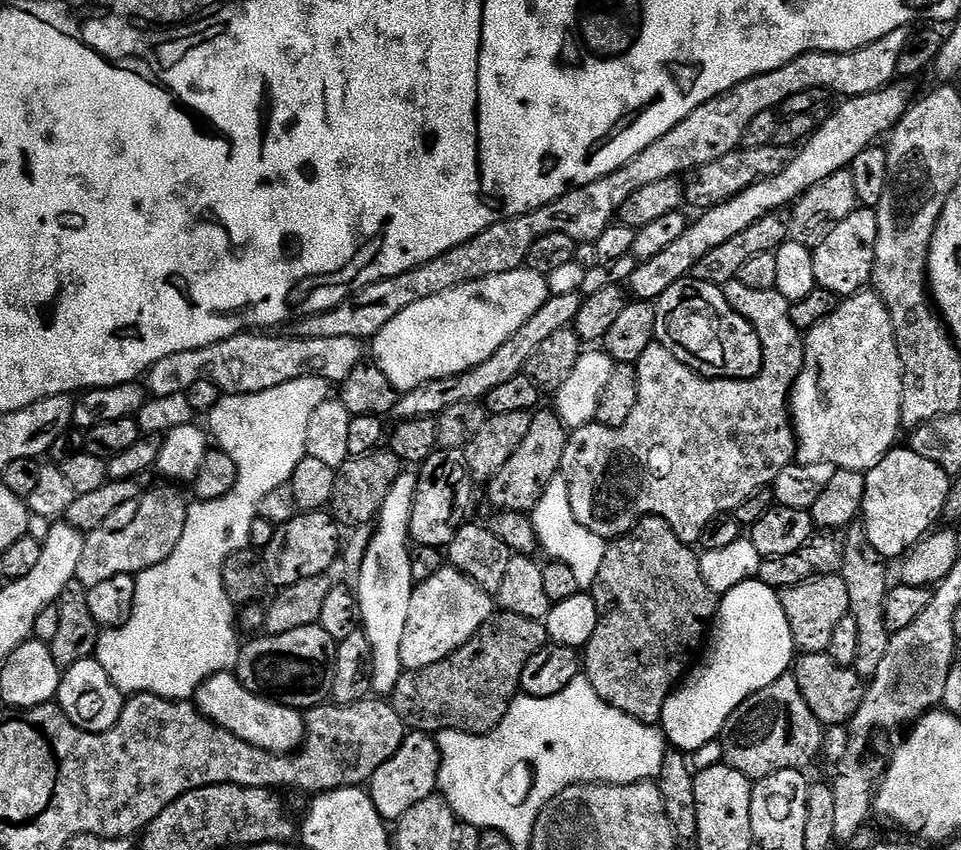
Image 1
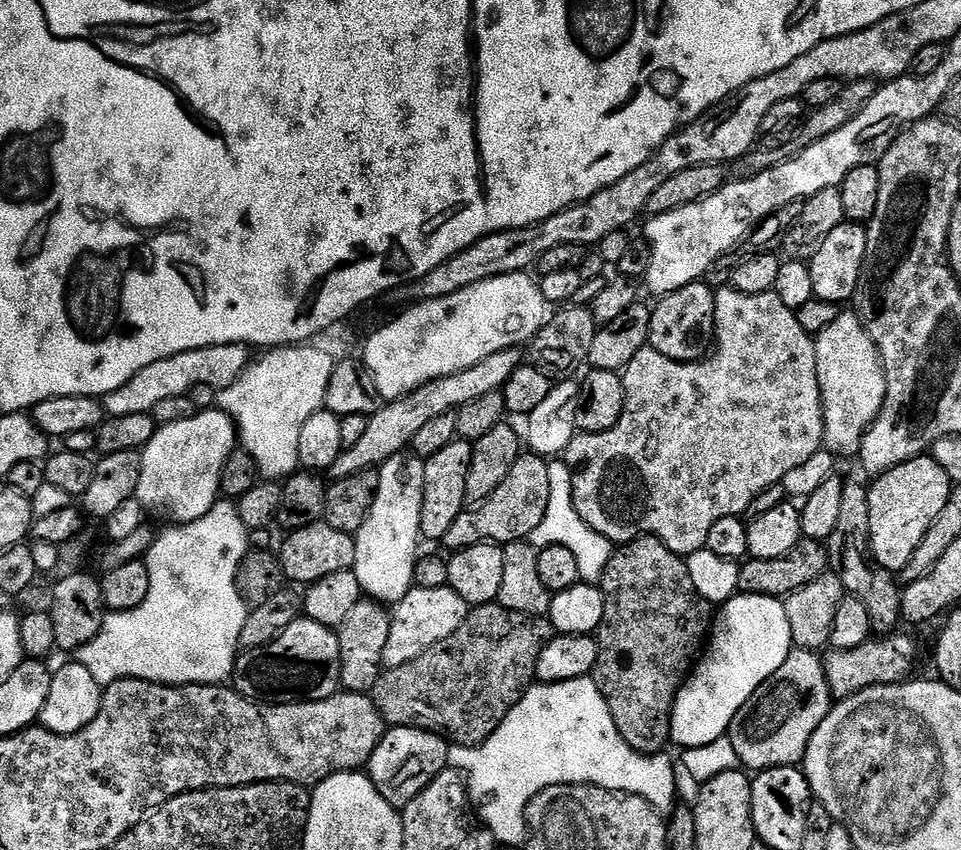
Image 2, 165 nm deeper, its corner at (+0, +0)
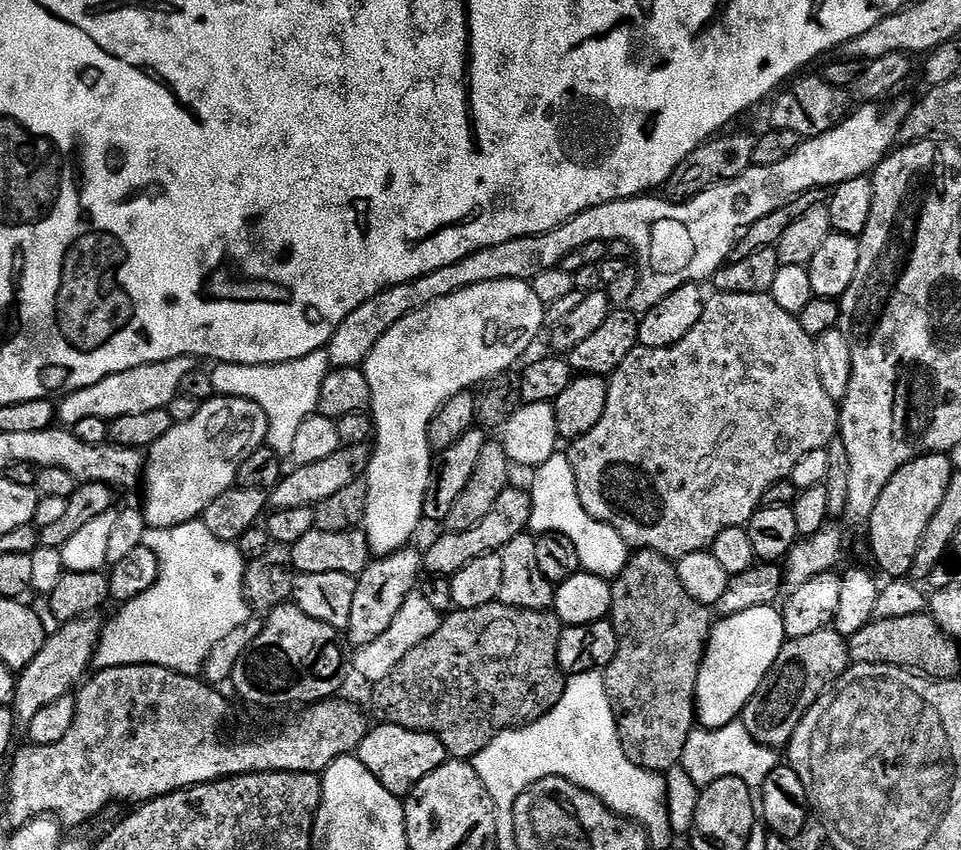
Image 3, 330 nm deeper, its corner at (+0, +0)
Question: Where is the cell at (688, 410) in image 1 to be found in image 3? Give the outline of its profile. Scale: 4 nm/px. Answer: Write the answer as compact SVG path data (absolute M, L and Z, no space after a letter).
M716 292L707 297L702 318L698 318L698 326L694 326L694 330L690 330L690 334L686 334L686 338L682 338L682 342L678 342L669 348L642 348L638 346L633 352L626 354L626 362L622 362L622 366L618 366L618 370L612 373L608 380L606 414L602 414L602 419L598 421L598 426L594 426L594 430L590 430L590 434L582 434L582 438L571 441L569 448L572 449L567 449L566 455L570 466L574 470L574 482L578 486L578 498L582 502L586 514L590 514L595 520L600 520L604 524L609 524L614 530L618 530L618 534L633 549L657 552L675 562L681 560L686 554L694 554L695 552L703 552L711 549L714 538L718 538L718 534L722 534L722 530L745 527L749 518L752 517L752 515L756 513L756 509L760 507L762 494L766 494L766 490L770 490L770 486L774 482L789 479L794 470L794 466L798 466L798 462L802 462L802 458L806 458L806 454L810 454L814 450L827 448L830 441L837 439L839 431L840 410L837 401L832 400L830 394L826 394L826 386L822 386L822 378L818 374L816 341L810 334L806 334L806 330L802 330L799 319L797 319L793 313L782 310L782 306L778 306L778 302L774 302L772 295L767 292L763 292L762 294L730 294L729 292Z

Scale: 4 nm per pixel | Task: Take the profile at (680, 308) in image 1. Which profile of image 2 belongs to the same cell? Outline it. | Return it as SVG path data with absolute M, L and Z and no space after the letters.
M704 282L679 288L652 308L648 343L671 360L699 360L707 357L716 331L716 292Z

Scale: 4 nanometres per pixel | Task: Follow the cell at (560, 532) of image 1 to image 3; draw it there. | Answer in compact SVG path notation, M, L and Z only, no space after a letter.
M567 455L551 456L545 464L535 469L530 485L532 494L531 531L536 534L557 532L570 542L574 542L574 550L578 550L578 558L583 571L593 576L615 578L626 566L630 555L630 546L609 524L595 520L582 506L578 498L578 486L574 482L574 470L570 466Z

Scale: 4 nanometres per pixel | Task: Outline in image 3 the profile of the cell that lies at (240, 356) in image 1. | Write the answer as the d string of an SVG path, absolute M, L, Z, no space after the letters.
M183 356L110 374L102 378L102 382L94 382L94 386L86 386L77 392L67 393L58 404L59 423L71 426L82 422L82 418L102 418L111 422L126 414L146 414L146 410L167 408L168 403L179 393L182 378L197 371L197 368L197 361L193 357Z

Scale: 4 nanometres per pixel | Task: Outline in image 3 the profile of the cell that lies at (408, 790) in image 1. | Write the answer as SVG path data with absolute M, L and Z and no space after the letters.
M377 723L369 727L368 732L362 738L358 749L358 758L390 794L401 798L407 797L426 774L434 774L438 766L445 764L450 759L446 746L434 734L426 734L418 730L406 730L402 726Z

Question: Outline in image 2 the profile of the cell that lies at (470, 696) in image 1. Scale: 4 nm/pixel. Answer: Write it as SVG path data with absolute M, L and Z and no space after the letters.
M499 602L481 604L473 607L471 611L469 611L468 616L462 622L462 626L458 626L458 630L454 630L454 634L450 634L450 638L446 638L442 642L430 646L425 652L418 654L418 658L414 658L402 666L381 671L378 682L371 690L371 698L378 706L380 717L384 720L385 725L395 726L397 728L421 728L427 732L433 732L434 734L444 737L445 740L456 746L479 746L491 738L494 730L498 730L498 726L510 714L510 710L522 699L525 692L532 687L536 680L538 654L542 654L542 650L552 640L553 635L554 629L552 621L549 620L547 616L518 614L518 610L506 610Z

